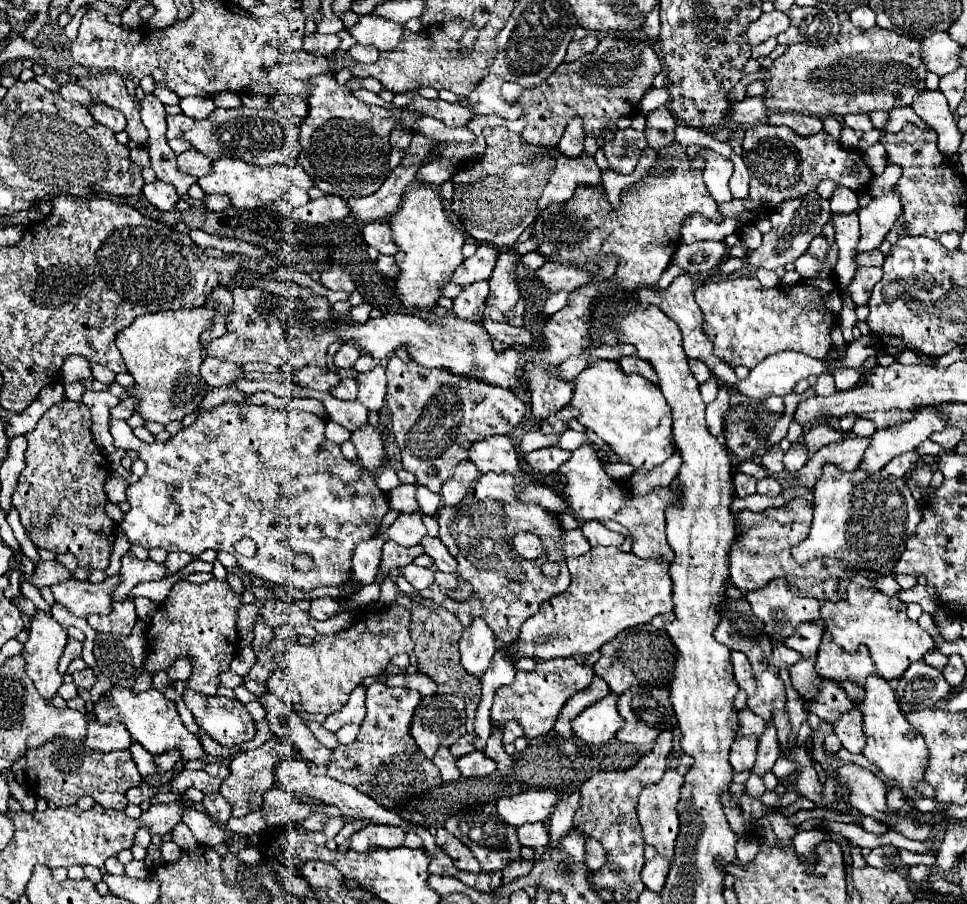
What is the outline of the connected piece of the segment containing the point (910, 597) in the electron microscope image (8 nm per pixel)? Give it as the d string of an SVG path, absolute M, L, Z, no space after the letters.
M915 586L915 588L911 588L911 590L901 590L901 592L897 592L897 598L901 600L901 602L915 602L915 604L919 604L925 612L929 612L929 614L935 614L935 610L937 610L937 594L933 592L933 588L929 588L929 586Z

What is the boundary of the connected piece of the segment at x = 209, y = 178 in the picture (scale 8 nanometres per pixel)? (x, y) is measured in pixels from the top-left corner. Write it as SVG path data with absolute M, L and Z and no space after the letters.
M219 158L213 160L211 174L199 178L199 186L205 190L205 194L227 194L229 202L233 208L257 208L259 202L271 202L273 192L271 192L271 168L257 168L251 164L245 164L243 160L233 160L233 158Z

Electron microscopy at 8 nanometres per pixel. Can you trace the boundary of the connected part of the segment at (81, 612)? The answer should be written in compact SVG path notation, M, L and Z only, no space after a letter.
M117 576L105 578L99 584L89 582L61 582L55 584L55 602L63 604L71 614L85 618L89 614L109 614L111 612L111 592L117 586Z

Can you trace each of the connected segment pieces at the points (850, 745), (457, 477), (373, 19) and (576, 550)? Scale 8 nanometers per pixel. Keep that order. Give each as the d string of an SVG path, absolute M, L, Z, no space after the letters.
M855 708L853 712L847 712L845 716L841 716L841 720L835 724L835 734L839 736L845 750L849 750L851 754L861 754L865 746L865 734L861 728L861 712L857 712Z
M467 460L467 462L457 464L455 474L453 474L453 476L443 484L443 488L441 488L441 498L443 498L443 502L449 504L449 506L459 504L461 498L469 492L473 480L477 480L477 476L479 476L479 472L477 472L477 468L475 468L473 462Z
M375 14L359 16L359 22L349 28L349 34L359 44L375 44L379 50L393 50L401 40L403 26L391 20L385 20Z
M563 530L565 540L565 556L581 556L591 550L589 540L581 534L581 530Z

